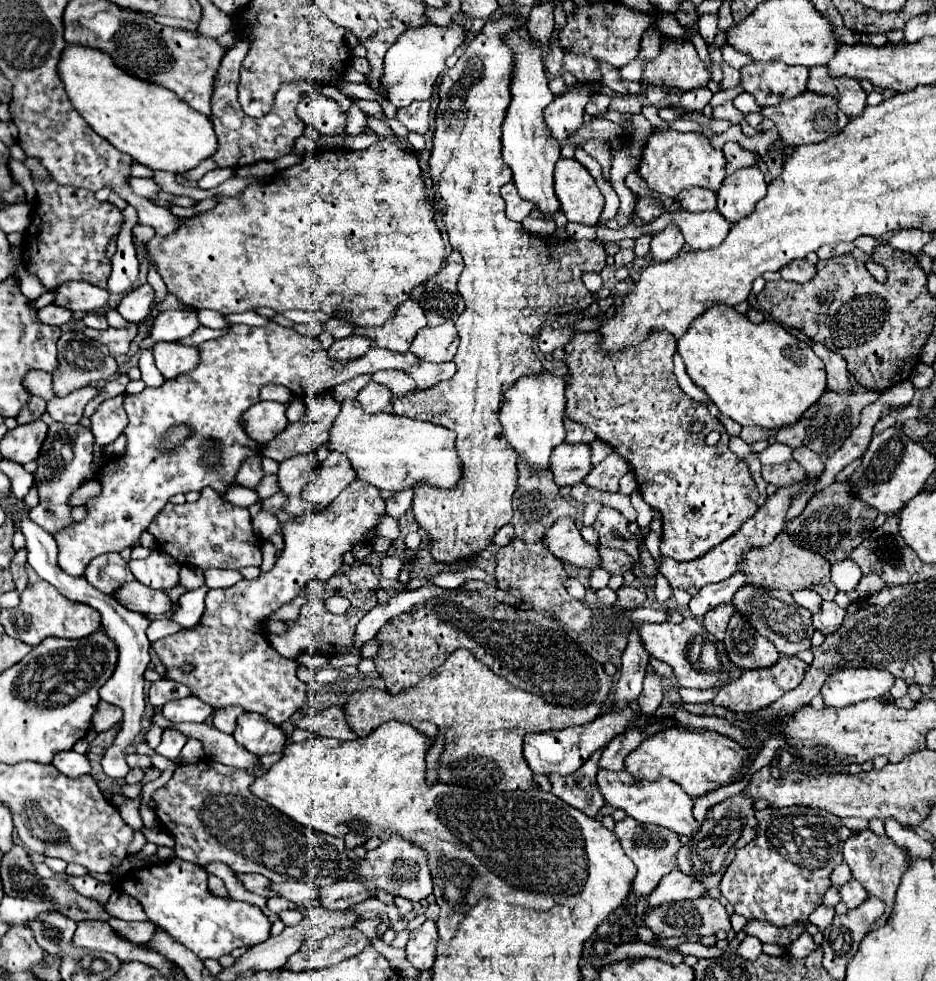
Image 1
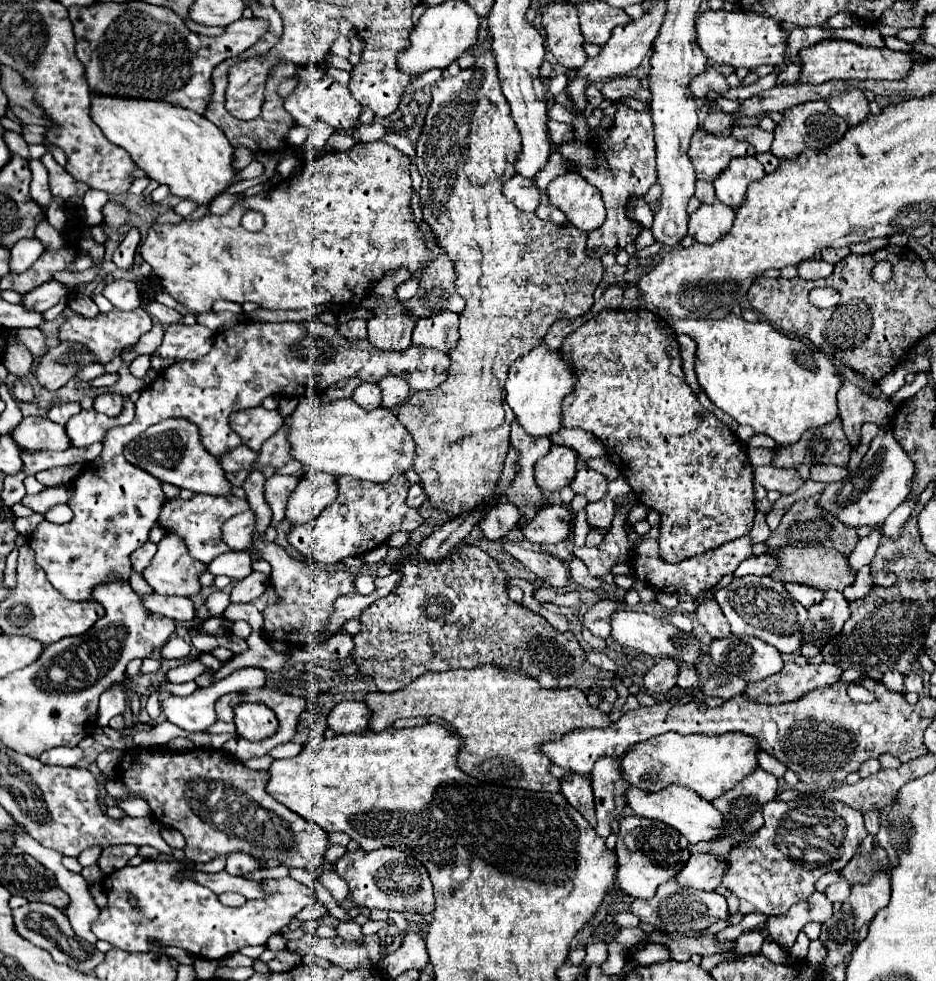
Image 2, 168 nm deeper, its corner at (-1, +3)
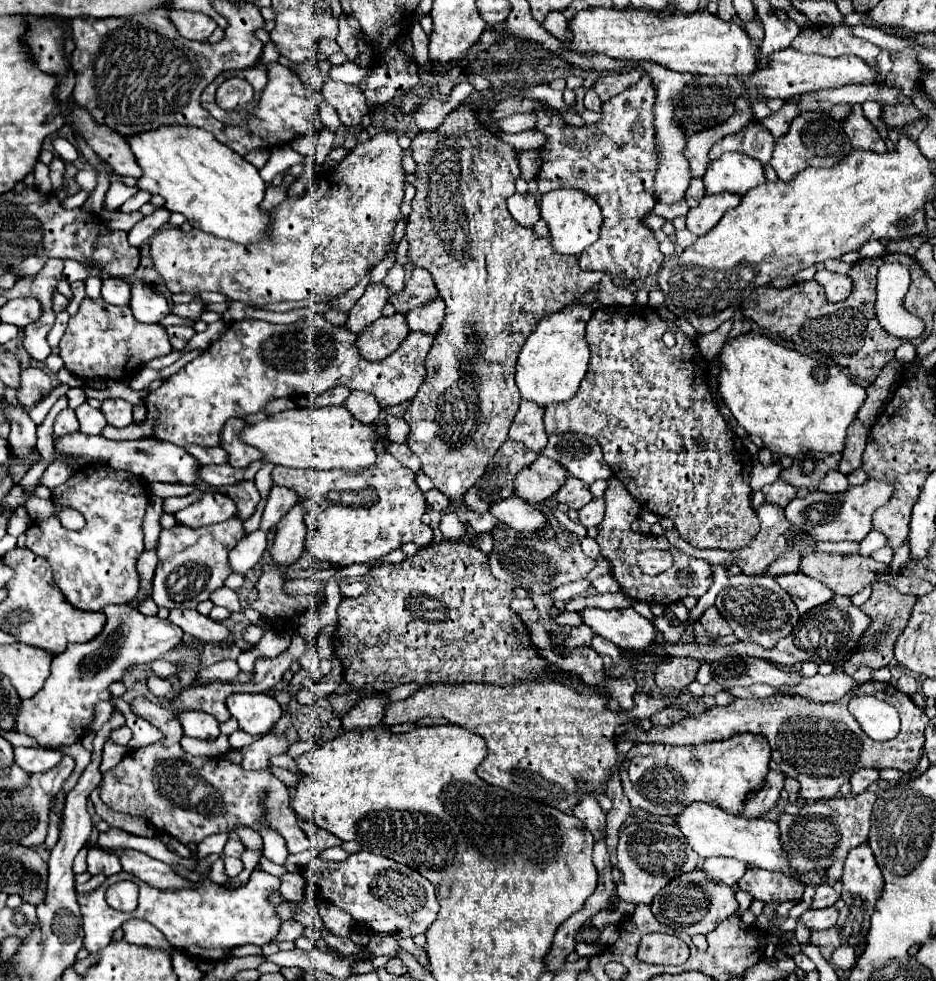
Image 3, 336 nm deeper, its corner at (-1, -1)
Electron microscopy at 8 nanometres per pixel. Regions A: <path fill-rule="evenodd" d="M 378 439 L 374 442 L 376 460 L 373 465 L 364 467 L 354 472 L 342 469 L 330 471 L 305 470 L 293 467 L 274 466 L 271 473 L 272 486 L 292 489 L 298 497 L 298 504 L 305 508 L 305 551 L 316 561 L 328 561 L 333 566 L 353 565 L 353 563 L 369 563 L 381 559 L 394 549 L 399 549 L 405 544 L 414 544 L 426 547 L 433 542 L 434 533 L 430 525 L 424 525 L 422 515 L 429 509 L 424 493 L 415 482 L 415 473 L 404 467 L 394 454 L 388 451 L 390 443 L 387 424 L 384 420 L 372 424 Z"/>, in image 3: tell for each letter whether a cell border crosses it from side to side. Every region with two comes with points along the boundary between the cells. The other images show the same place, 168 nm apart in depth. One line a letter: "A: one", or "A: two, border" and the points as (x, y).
A: one

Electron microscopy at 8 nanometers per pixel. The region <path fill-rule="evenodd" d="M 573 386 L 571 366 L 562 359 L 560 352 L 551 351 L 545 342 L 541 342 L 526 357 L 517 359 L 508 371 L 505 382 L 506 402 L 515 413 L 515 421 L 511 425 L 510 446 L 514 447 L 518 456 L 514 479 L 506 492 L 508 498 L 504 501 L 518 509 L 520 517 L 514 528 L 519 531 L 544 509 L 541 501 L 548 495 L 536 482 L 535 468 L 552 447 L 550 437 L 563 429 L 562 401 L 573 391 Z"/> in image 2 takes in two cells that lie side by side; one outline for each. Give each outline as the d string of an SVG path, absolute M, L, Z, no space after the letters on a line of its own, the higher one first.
M541 342L526 357L520 357L511 364L505 382L506 402L515 413L516 423L525 433L533 437L550 438L563 429L562 401L573 391L573 386L571 366L562 359L560 352L551 351L545 342Z
M513 421L511 425L510 446L514 447L518 456L516 459L514 479L511 481L511 485L506 492L508 498L504 501L518 509L520 517L514 528L522 531L524 525L526 525L528 521L532 521L532 519L537 516L537 513L540 513L540 511L544 509L543 505L541 505L541 501L543 501L548 495L540 487L540 484L536 482L534 474L536 464L547 456L547 453L549 453L552 447L552 442L548 437L529 436L529 434L525 433L525 430L522 429L516 421Z

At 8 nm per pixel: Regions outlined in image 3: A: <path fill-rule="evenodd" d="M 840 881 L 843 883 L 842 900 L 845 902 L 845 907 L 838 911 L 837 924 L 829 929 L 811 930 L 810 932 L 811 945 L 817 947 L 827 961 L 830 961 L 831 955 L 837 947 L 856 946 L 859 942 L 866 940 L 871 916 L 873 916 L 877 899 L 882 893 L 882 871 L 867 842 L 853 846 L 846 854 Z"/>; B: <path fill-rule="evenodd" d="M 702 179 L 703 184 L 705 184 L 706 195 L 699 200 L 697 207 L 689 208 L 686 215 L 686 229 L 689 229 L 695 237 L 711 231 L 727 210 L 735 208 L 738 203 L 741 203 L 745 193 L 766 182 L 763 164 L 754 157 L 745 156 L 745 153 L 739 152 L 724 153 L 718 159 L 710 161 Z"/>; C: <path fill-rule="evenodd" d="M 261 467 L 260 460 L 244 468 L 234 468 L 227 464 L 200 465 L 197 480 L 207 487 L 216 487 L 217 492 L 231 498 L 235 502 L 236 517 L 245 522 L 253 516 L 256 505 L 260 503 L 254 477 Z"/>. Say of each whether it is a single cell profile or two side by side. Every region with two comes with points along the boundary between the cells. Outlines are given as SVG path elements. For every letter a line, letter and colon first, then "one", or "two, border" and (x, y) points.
A: one
B: two, border (706, 194), (730, 191), (736, 192), (741, 196)
C: two, border (253, 480), (242, 479), (230, 485), (216, 487)

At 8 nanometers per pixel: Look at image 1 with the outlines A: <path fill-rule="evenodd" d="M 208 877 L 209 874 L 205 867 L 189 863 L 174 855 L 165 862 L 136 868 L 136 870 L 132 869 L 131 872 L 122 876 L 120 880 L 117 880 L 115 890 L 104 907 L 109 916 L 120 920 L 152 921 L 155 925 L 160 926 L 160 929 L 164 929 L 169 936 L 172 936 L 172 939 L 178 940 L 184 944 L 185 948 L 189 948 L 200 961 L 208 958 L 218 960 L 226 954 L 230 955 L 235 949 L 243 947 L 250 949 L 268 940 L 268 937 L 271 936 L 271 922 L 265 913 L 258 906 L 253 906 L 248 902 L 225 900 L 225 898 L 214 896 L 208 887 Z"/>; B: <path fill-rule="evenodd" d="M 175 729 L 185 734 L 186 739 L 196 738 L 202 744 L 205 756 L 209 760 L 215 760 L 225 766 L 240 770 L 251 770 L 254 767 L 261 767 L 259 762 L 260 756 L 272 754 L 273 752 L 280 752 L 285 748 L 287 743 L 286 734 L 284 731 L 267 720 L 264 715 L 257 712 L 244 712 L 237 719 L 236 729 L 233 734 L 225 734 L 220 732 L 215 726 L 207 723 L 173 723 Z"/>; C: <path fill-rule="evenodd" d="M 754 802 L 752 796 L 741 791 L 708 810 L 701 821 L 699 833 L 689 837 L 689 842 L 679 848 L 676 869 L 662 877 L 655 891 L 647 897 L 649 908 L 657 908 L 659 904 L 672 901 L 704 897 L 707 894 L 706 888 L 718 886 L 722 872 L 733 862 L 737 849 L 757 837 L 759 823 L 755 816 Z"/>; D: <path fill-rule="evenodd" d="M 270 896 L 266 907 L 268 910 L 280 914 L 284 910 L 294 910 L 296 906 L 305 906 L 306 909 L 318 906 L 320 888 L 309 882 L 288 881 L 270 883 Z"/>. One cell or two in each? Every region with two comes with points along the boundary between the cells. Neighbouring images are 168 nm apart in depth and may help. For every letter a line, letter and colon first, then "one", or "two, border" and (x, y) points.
A: two, border (115, 889), (133, 897), (149, 919)
B: two, border (233, 734), (233, 737), (245, 749), (258, 757)
C: two, border (676, 867), (693, 875), (705, 888)
D: two, border (270, 895), (283, 897), (294, 907)

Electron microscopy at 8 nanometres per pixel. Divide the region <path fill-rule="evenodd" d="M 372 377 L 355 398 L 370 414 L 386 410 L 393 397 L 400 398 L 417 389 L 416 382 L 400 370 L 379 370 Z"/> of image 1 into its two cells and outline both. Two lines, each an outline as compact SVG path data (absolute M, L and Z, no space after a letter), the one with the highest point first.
M379 370L372 375L374 382L383 384L392 391L393 397L402 397L417 389L416 382L400 370Z
M372 379L360 390L355 400L362 406L365 412L374 414L388 408L388 404L393 402L393 394L388 387L378 384Z

